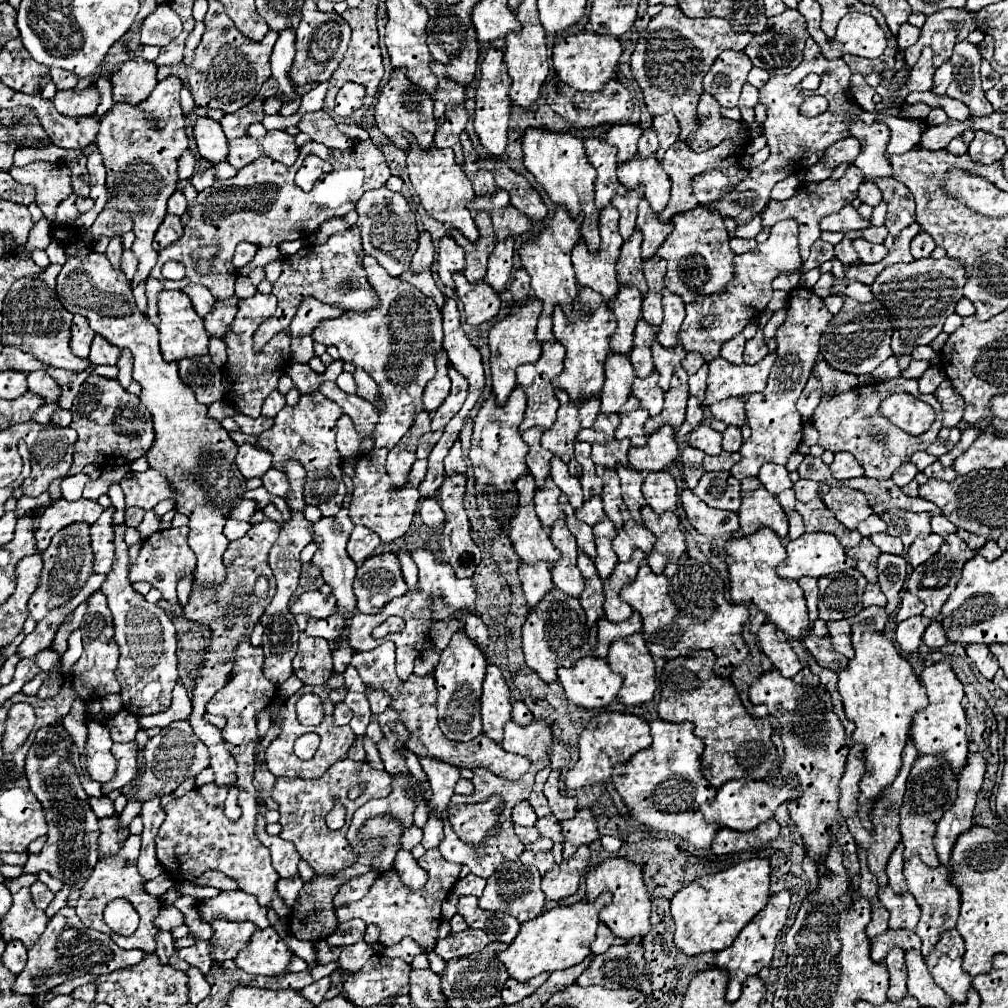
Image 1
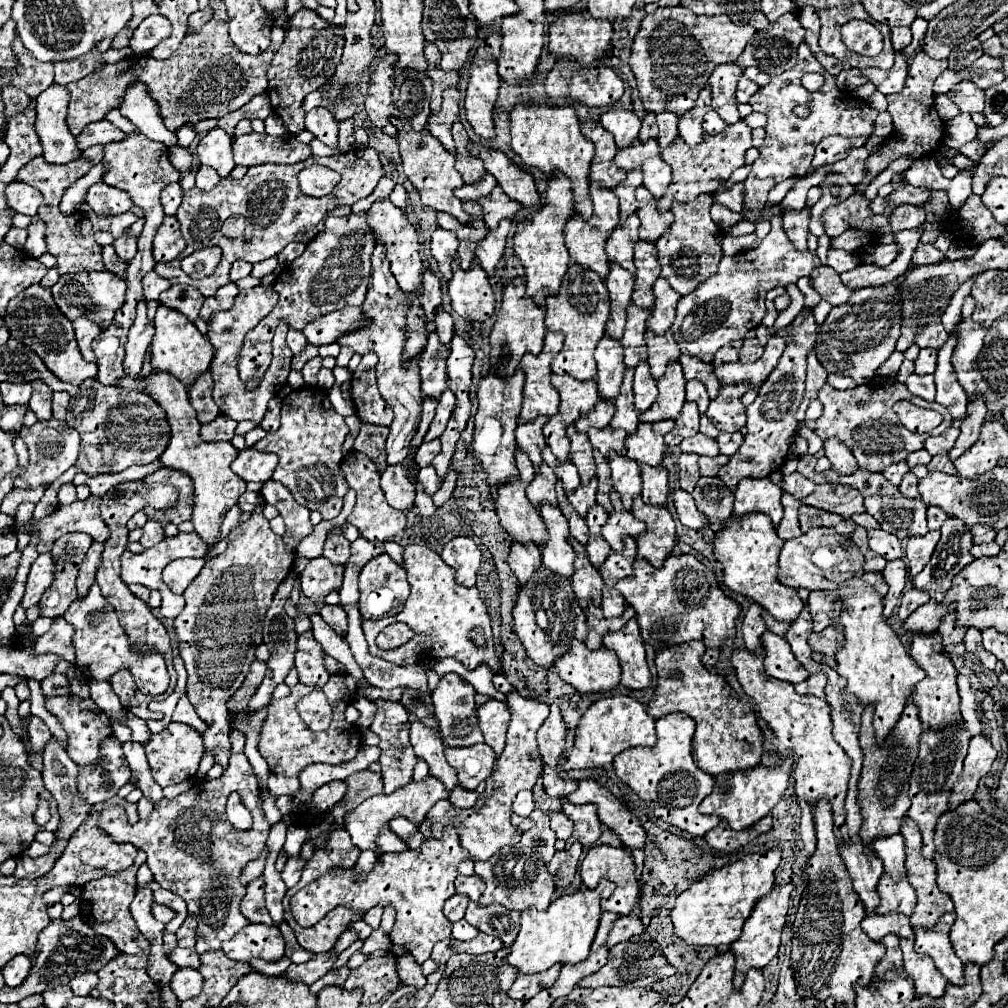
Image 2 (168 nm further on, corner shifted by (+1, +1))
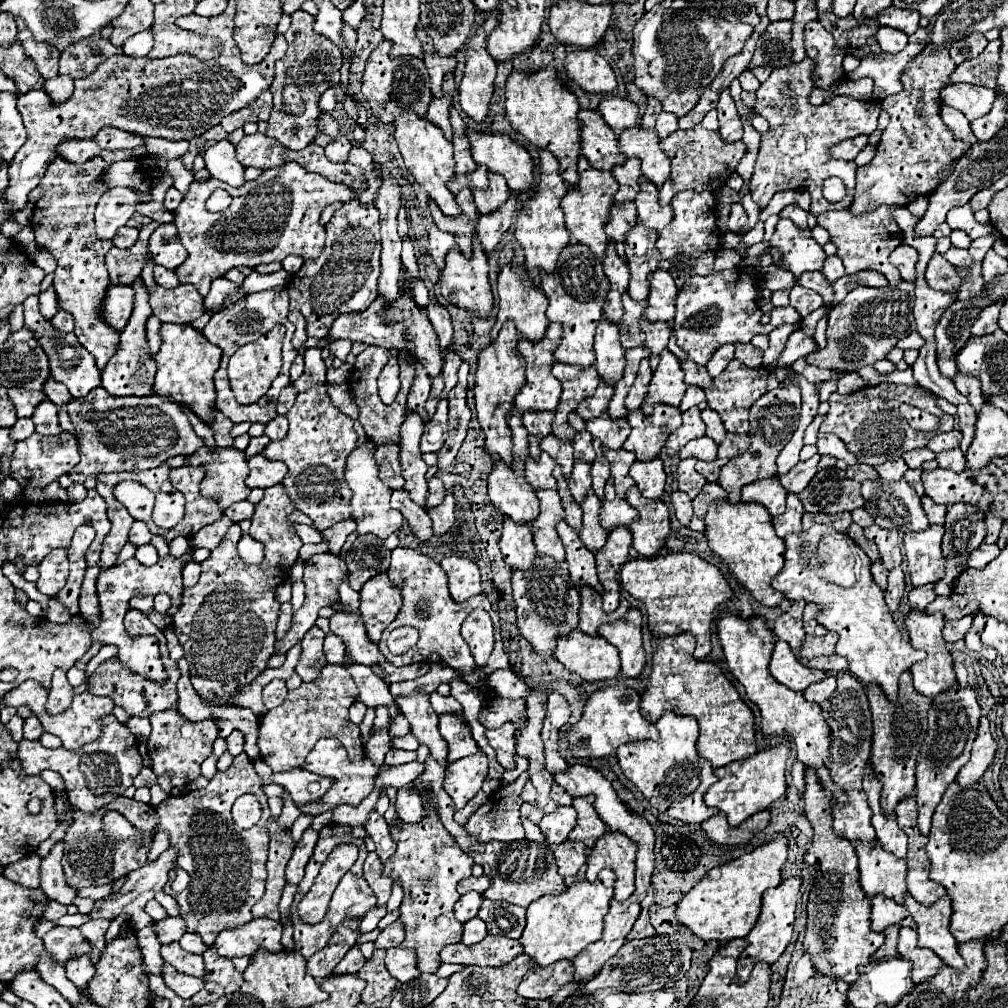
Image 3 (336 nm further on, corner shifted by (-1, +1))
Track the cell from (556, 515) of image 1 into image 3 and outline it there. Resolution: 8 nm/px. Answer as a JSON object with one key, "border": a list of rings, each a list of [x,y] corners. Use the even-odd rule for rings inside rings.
{"border":[[[542,452],[540,454],[540,460],[534,462],[532,458],[528,458],[526,462],[526,478],[528,478],[528,484],[534,488],[534,490],[540,490],[540,488],[548,488],[548,490],[556,490],[556,478],[552,476],[552,470],[554,470],[556,462],[546,454]]]}

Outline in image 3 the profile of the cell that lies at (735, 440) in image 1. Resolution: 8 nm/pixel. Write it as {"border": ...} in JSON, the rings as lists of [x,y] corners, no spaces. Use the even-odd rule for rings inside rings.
{"border":[[[726,434],[724,442],[718,444],[718,458],[736,458],[750,446],[748,434]]]}

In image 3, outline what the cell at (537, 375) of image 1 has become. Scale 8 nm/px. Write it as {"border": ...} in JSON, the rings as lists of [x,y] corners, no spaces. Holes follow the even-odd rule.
{"border":[[[554,322],[554,324],[548,326],[544,340],[540,340],[538,344],[528,342],[524,338],[518,342],[518,350],[522,352],[522,356],[526,360],[526,384],[524,384],[524,388],[514,398],[514,408],[516,410],[520,410],[520,412],[528,412],[528,410],[534,410],[534,412],[538,412],[538,410],[550,410],[550,412],[554,412],[556,410],[556,406],[560,402],[562,386],[552,376],[550,368],[554,364],[554,356],[552,354],[556,350],[556,346],[560,344],[560,338],[562,338],[562,326],[558,322]]]}

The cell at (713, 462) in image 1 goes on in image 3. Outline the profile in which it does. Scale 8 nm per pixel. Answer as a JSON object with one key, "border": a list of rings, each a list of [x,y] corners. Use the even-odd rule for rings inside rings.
{"border":[[[722,458],[712,460],[712,462],[698,460],[698,462],[696,462],[696,470],[698,470],[708,482],[716,482],[716,480],[718,480],[718,470],[720,470],[720,466],[724,466],[726,462],[728,462],[728,460],[722,460]]]}

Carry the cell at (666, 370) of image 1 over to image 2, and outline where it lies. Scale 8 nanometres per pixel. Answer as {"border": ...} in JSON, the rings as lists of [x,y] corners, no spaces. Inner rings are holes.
{"border":[[[646,330],[646,346],[648,346],[648,364],[650,364],[650,374],[654,380],[660,378],[660,374],[666,370],[666,364],[670,360],[678,360],[680,350],[678,344],[674,342],[674,336],[670,330],[666,334],[658,336],[652,330]]]}

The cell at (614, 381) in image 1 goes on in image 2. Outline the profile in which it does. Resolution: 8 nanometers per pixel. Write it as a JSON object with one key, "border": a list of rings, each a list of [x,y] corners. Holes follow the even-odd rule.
{"border":[[[604,336],[602,342],[598,342],[596,346],[596,364],[598,364],[596,384],[598,384],[600,396],[606,400],[614,400],[618,396],[622,374],[626,370],[622,356],[624,356],[622,342],[610,336]]]}

